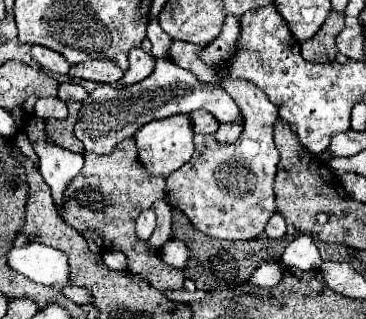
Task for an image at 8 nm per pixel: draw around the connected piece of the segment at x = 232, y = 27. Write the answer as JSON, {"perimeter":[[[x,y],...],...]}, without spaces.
{"perimeter":[[[228,16],[224,18],[224,26],[222,26],[222,32],[216,40],[212,40],[208,44],[208,48],[204,48],[200,52],[202,60],[212,66],[212,68],[218,68],[220,62],[224,64],[234,52],[236,52],[236,38],[240,34],[240,24],[238,24],[238,18],[236,16]]]}

